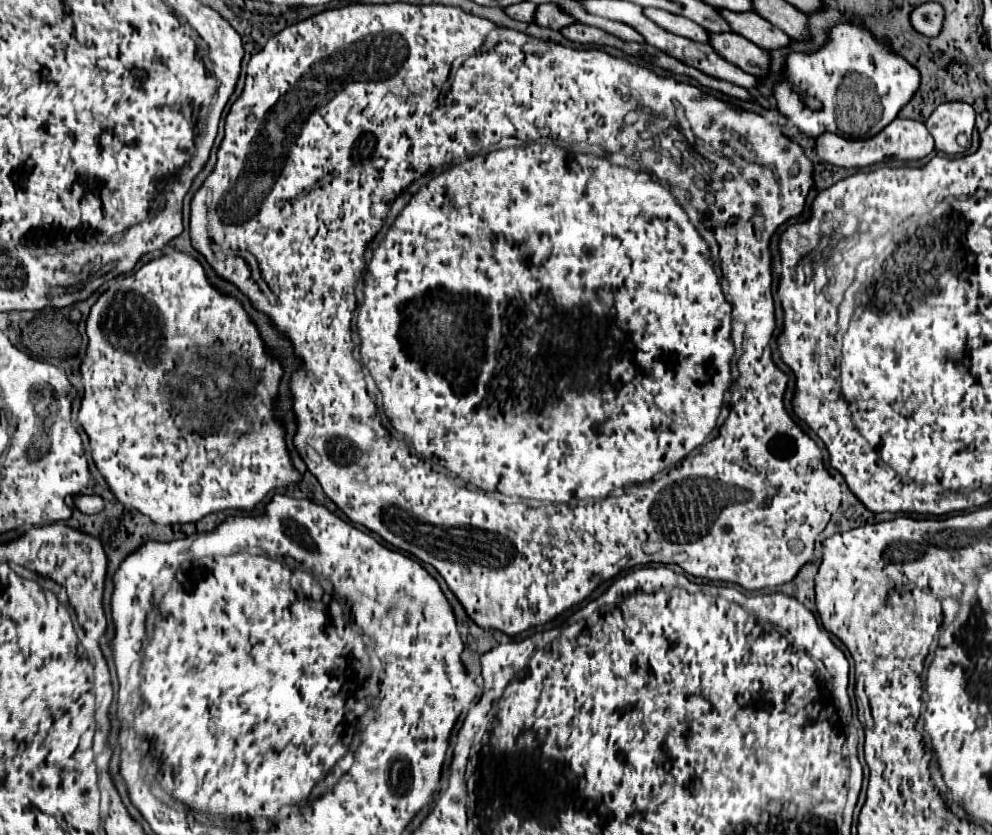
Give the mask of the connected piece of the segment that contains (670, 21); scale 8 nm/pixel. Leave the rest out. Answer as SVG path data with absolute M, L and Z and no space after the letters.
M642 9L642 13L654 21L658 27L674 33L674 35L680 35L680 37L686 37L686 39L692 39L692 41L700 41L700 43L706 43L706 37L708 37L708 31L702 29L700 25L696 25L694 21L686 19L686 17L680 17L680 15L672 15L664 9Z

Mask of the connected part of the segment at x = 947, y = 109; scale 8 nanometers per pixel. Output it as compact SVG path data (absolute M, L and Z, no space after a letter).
M948 101L938 105L926 121L930 135L934 137L936 149L956 155L964 149L956 143L958 133L966 133L971 140L974 130L974 109L964 101Z

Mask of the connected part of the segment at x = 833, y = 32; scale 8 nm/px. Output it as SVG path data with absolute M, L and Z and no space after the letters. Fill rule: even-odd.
M840 21L828 29L828 39L822 49L812 53L788 53L780 81L772 87L772 97L776 109L806 137L818 137L830 131L850 139L866 139L894 121L898 111L916 95L918 87L920 71L892 49L890 37L876 37L862 21ZM806 97L820 101L822 109L808 109Z

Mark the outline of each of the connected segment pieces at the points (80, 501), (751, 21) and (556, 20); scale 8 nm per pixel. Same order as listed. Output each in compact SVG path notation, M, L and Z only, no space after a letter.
M76 495L74 507L84 515L96 515L106 509L106 499L100 495Z
M716 9L732 27L734 33L746 37L748 41L756 43L762 49L778 49L788 45L788 35L782 33L778 27L770 25L766 19L756 15L754 11L746 13L736 13L736 11L726 11L726 9Z
M546 3L546 5L540 5L540 7L536 9L536 13L534 13L534 23L540 25L540 27L548 27L548 29L552 29L552 31L560 31L562 27L574 23L574 19L572 19L570 15L562 13L556 5Z

